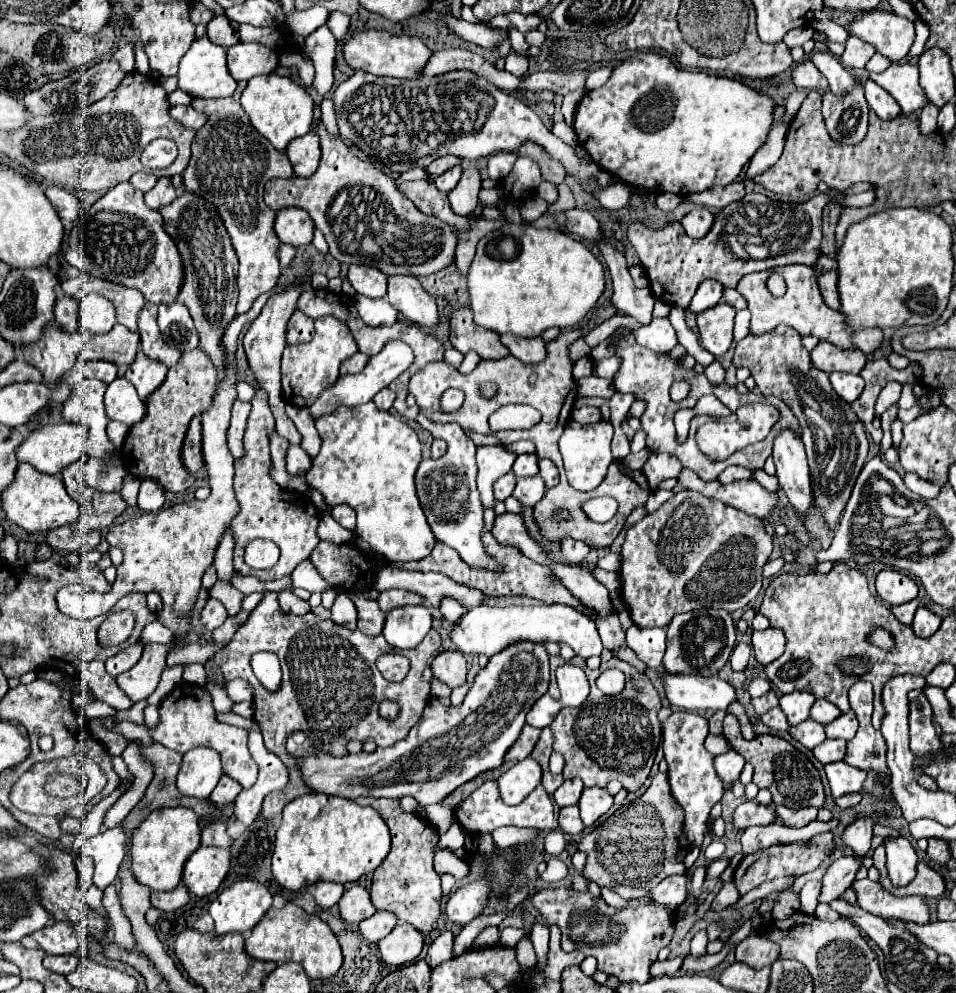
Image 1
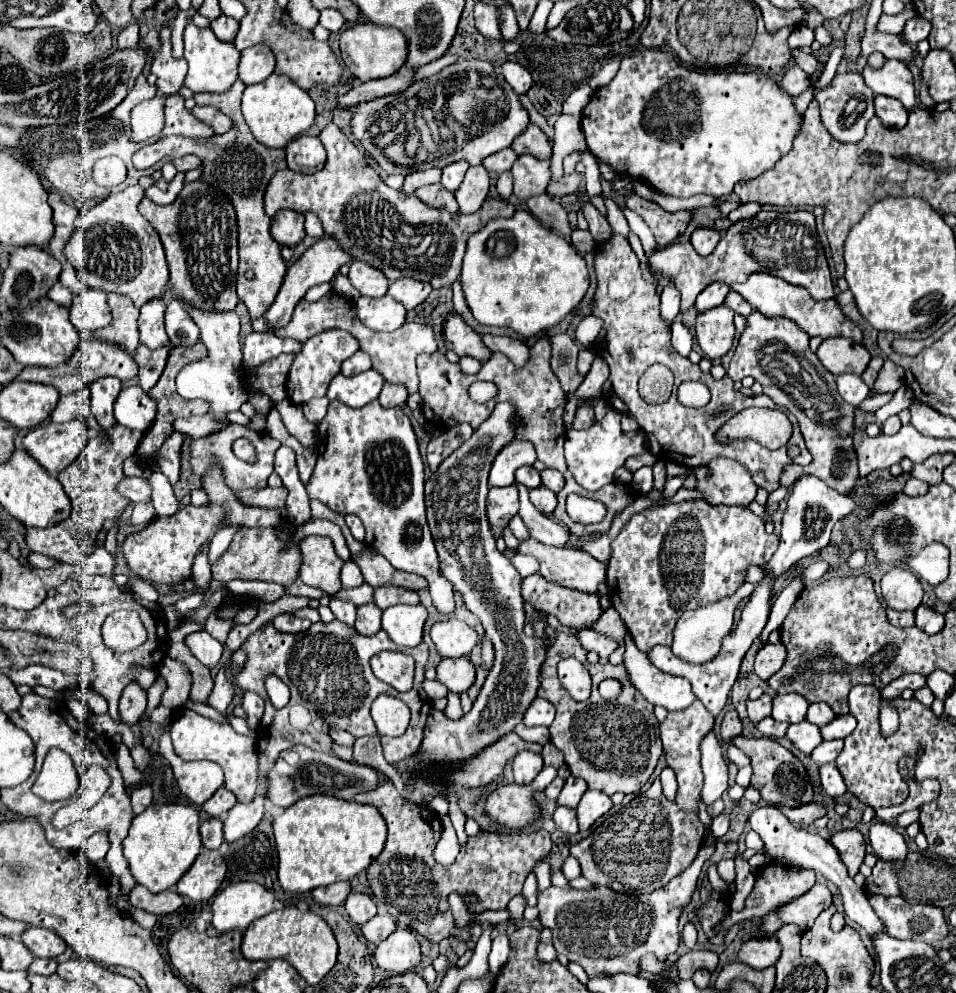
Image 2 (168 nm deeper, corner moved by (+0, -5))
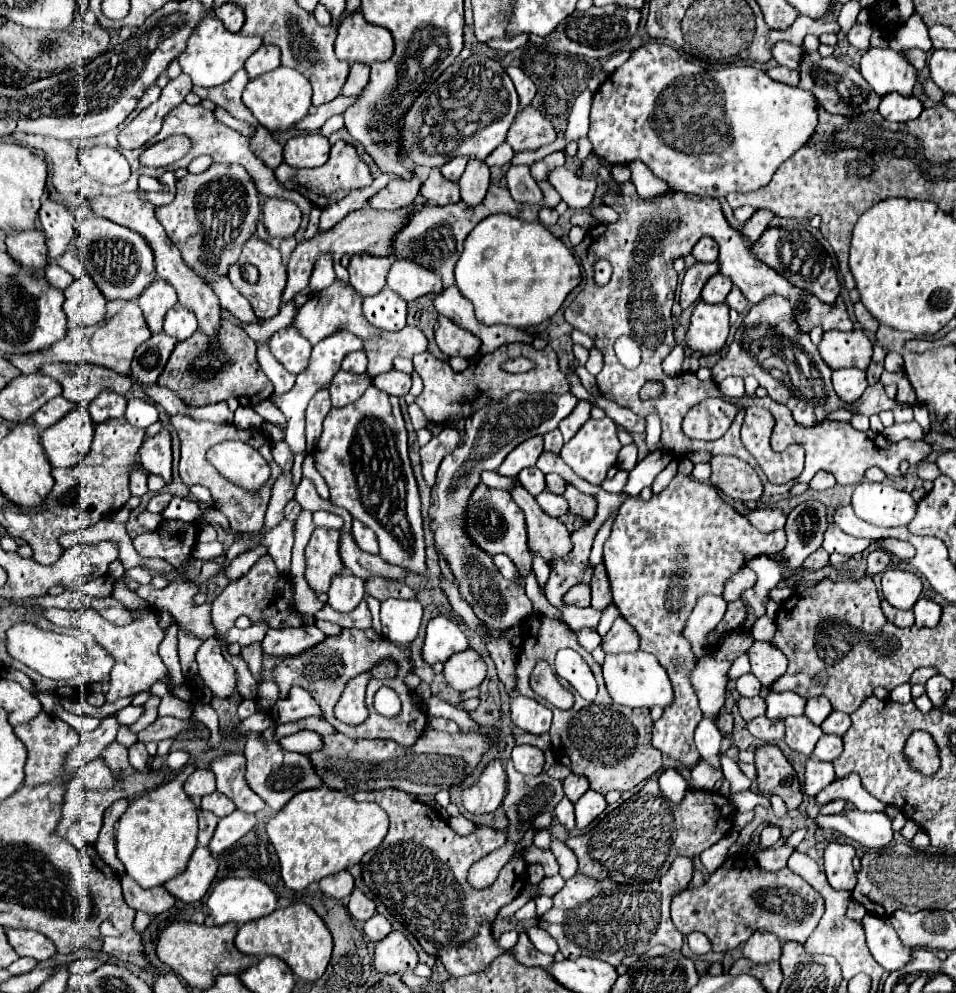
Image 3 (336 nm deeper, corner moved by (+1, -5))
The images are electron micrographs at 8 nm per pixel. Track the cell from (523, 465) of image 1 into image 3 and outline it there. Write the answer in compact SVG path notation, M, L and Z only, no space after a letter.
M525 468L521 470L519 474L519 482L523 484L523 488L531 494L531 496L537 496L545 490L545 476L541 470L537 468Z

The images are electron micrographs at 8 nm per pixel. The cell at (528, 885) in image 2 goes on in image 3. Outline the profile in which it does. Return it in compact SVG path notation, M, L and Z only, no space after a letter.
M557 874L557 876L553 876L553 878L543 878L541 882L541 894L547 894L547 896L555 896L561 888L563 888L563 884L565 884L565 880Z

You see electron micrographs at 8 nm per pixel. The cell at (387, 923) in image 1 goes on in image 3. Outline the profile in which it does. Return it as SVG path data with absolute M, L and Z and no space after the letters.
M375 914L375 916L371 916L371 918L365 922L363 932L367 934L367 938L369 938L369 940L379 942L379 940L383 940L383 938L391 932L391 924L387 922L387 918L385 918L385 916Z

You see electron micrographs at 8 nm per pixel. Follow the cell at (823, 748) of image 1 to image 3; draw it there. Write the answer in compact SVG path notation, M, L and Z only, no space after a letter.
M823 734L813 750L813 756L817 760L835 760L843 752L843 740L839 736L827 736Z

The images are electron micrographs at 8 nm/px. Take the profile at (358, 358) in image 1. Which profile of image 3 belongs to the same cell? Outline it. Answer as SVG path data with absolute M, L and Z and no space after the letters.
M359 350L359 352L351 352L345 356L343 360L343 370L347 372L353 372L353 374L363 374L365 368L367 368L367 358L365 358L365 352Z

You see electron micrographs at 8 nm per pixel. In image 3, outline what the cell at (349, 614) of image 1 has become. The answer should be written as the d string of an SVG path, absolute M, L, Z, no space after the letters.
M337 574L327 594L331 608L337 612L351 612L365 596L365 580L353 574Z

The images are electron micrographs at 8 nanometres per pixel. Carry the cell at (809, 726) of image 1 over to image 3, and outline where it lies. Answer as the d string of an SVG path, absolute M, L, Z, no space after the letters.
M789 716L789 718L785 718L785 738L783 740L791 750L809 756L821 736L823 736L821 728L815 726L805 716L799 716L799 718Z

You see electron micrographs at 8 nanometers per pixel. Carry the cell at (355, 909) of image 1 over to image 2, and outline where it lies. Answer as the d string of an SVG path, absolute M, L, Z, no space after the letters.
M352 892L346 898L344 908L346 908L346 912L348 912L348 916L354 924L364 924L364 922L368 922L370 918L376 916L376 904L372 902L372 898L368 894Z

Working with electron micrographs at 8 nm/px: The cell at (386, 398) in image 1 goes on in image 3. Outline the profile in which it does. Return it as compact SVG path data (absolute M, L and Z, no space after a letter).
M389 370L389 372L383 372L379 376L373 378L373 384L391 394L391 396L397 396L397 398L403 398L409 388L411 388L411 376L405 374L405 372L399 372L399 370Z

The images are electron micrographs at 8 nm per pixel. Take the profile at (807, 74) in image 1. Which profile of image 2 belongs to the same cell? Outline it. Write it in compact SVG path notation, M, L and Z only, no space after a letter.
M790 66L780 80L780 86L784 86L784 92L794 98L810 88L810 76L802 68Z

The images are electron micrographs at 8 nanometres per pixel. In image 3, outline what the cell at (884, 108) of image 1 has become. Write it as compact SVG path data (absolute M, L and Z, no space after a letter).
M889 92L881 98L879 114L889 122L907 122L919 118L923 104L915 96L903 96L899 92Z

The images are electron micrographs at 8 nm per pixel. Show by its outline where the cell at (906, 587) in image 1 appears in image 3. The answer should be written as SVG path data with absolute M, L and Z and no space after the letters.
M889 568L883 572L881 590L889 604L893 604L899 610L909 610L921 596L921 580L913 572Z

